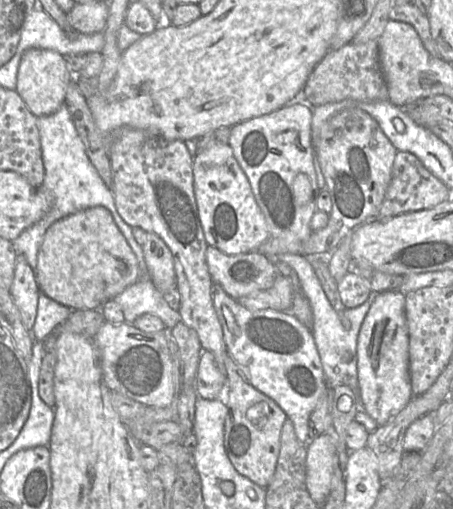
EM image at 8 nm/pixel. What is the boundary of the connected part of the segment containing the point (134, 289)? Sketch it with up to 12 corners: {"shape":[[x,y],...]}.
{"shape":[[111,213],[135,251],[141,278],[116,295],[127,323],[150,313],[166,328],[181,321],[154,286],[132,227]]}

